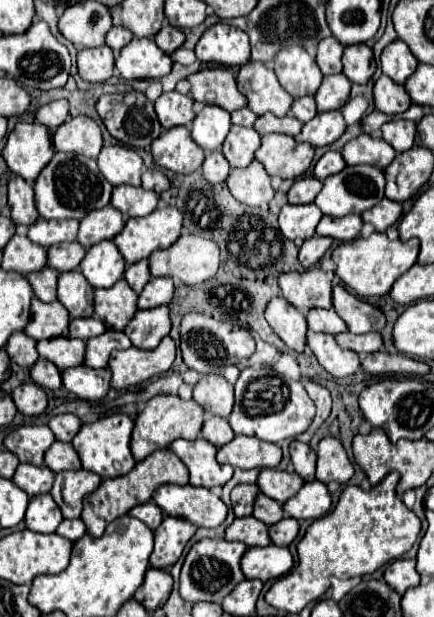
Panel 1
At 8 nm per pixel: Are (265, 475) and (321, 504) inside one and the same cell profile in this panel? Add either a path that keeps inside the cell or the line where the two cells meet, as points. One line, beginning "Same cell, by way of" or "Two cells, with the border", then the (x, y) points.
Two cells, with the border (282, 504), (285, 503), (285, 501), (291, 499), (291, 497), (297, 495), (299, 489), (303, 487), (304, 482)

